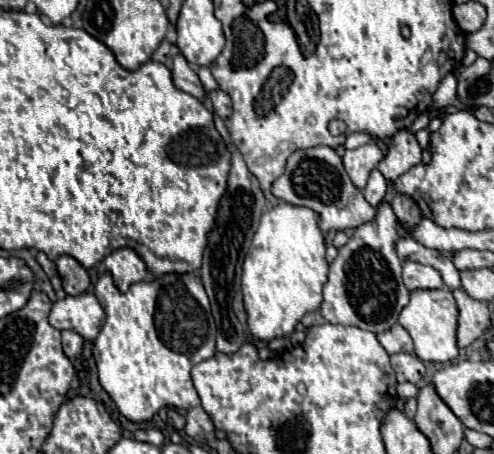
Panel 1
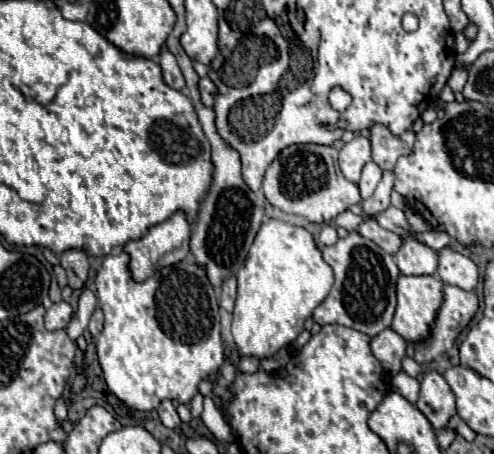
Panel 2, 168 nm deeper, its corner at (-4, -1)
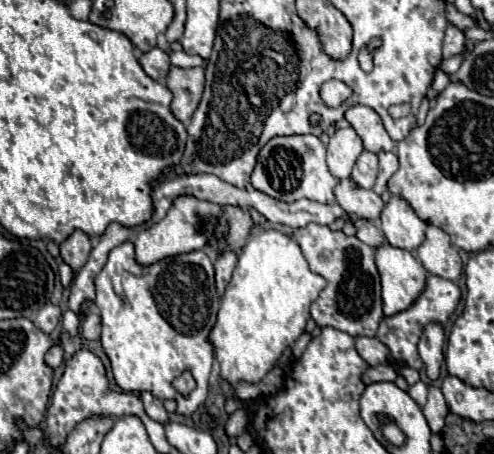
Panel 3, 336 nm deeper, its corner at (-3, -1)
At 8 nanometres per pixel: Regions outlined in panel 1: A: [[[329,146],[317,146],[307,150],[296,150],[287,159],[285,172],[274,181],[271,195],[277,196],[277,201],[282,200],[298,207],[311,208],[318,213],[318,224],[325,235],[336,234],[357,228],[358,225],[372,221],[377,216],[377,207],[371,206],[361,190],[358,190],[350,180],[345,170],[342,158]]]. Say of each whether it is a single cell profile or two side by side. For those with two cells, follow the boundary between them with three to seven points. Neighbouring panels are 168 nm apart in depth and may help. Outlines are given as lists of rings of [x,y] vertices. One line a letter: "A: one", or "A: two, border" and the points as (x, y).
A: one

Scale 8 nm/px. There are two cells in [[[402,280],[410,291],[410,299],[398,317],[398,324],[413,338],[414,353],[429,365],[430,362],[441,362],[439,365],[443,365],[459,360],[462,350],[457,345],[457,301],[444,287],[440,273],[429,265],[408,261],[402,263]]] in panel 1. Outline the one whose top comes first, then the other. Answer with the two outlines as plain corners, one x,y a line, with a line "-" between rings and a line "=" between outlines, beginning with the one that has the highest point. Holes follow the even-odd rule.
413,261
402,263
402,280
410,292
445,288
440,273
435,268
=
417,289
410,292
409,304
402,309
398,324
409,332
414,342
414,353
427,364
450,364
461,358
462,350
457,345
458,307
450,290

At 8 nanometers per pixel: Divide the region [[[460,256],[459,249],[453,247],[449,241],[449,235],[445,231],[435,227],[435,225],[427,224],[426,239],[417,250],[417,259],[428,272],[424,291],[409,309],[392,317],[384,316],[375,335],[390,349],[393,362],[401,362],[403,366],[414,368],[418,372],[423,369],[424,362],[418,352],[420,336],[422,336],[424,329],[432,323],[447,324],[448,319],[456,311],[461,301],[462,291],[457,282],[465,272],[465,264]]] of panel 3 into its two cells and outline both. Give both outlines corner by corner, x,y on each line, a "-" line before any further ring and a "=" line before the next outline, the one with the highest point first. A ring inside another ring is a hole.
427,224
426,239
417,250
417,259
429,275
458,282
465,272
460,256
459,249
453,247
445,231
=
428,274
424,291
413,302
412,307
392,317
384,316
375,336
390,349
393,362
401,362
403,366
414,368
419,372
424,367
424,362
418,352
420,336
422,336
424,329
432,323
447,324
448,319
456,311
461,297
462,291
457,282

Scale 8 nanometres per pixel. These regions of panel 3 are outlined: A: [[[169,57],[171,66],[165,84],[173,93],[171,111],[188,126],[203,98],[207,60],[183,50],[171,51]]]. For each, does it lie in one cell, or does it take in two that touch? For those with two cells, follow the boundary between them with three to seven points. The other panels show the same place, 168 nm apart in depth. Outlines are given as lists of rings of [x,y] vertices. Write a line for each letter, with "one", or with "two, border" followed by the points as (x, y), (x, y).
A: two, border (171, 66), (175, 65), (181, 68), (201, 66), (204, 68)

